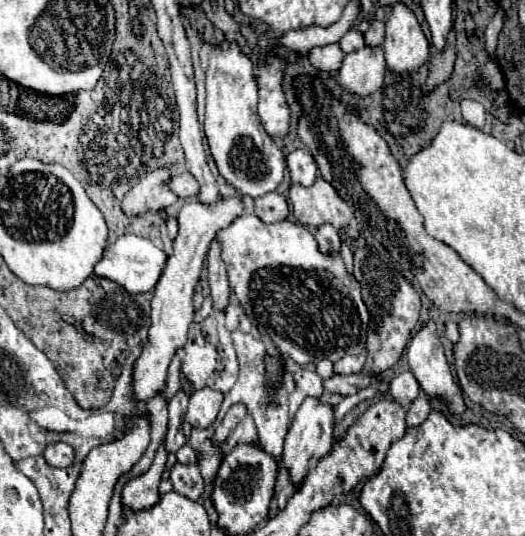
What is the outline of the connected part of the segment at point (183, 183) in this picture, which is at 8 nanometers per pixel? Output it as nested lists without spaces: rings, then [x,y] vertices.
[[[174,173],[168,181],[166,181],[166,185],[178,195],[178,197],[196,197],[196,193],[198,193],[198,183],[196,183],[196,179],[190,175],[190,173]]]

